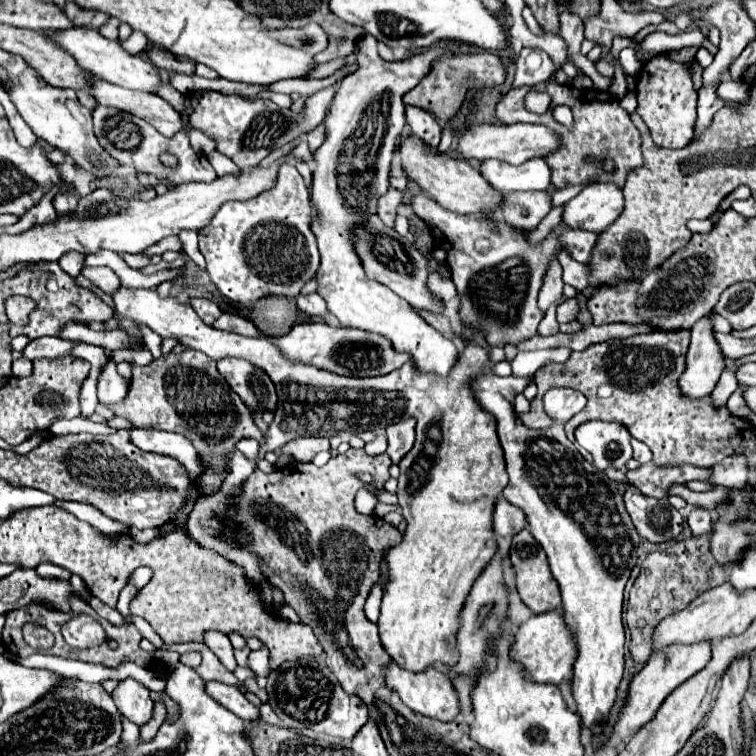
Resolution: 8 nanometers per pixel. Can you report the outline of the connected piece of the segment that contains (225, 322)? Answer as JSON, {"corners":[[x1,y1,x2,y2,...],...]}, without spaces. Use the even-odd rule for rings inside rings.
{"corners":[[221,314,213,328,221,328,221,330,227,330,227,332,235,332,235,334,241,334,241,336,263,336,255,324,251,324,251,320,243,318,243,316,237,316,237,314]]}

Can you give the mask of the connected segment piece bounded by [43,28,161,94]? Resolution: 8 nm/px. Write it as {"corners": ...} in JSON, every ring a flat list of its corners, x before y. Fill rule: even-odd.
{"corners":[[67,28,65,32,43,32,51,42,59,44,59,48,63,48,65,52,69,52,75,62,91,72,93,76,107,80,111,84,117,84,121,88,129,88,129,90,141,90,141,92,157,92,159,86,159,70,145,58,141,56,133,56,127,54,119,42,111,42,105,36,101,36,99,32,91,30,91,28]]}

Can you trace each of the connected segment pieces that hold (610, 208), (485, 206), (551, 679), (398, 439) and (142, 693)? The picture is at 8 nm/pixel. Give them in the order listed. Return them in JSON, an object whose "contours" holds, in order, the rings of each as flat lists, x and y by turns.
{"contours":[[[591,184,573,200,563,204,561,224,599,234,613,224,613,220,623,212,623,206,623,192,615,184]],[[415,136,401,138,401,144,397,148,401,156,403,170,409,180,417,182,419,188,429,194,439,206,457,212,457,214,479,214,479,212,495,212,501,202,501,192,493,190,487,180,479,174,479,170,469,164,467,160,451,158,447,154,441,154,433,150,431,146,423,144,423,140]],[[551,610,547,614,533,614,525,624,521,624,517,628,509,656,511,656,511,660,515,660,523,666,527,680,559,686,559,684,571,680,573,662,575,662,575,644,571,644,571,642,573,642,573,636,559,612]],[[413,420,397,422,395,426,391,426,391,430,387,430,387,440,389,440,387,454,395,464,399,464,399,460,413,448,415,422]],[[125,678,113,690,113,702,123,716,127,716,135,724,145,724,153,712,153,700,149,696,149,688,133,678]]]}

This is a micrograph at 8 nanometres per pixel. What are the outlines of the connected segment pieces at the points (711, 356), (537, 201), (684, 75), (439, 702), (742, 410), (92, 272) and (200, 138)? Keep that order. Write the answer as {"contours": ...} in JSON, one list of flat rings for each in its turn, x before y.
{"contours":[[[701,318,691,328,691,346,685,360,685,372,679,380,679,390,691,400,709,396,725,368,723,354,713,338,713,328,707,318]],[[505,192,503,218,519,232,531,232,551,210,551,200,545,192]],[[657,54,651,60,645,62,639,80,637,80,637,114,641,114,641,118,645,120,645,124,651,130,651,136,655,144,663,148,681,149,687,146,693,138,693,126,695,126,695,118,697,118,697,90,693,86,693,70,691,66,695,64,695,60,691,62,675,62,670,60,665,54]],[[393,660,387,662,389,666,385,668,385,678,387,678,387,686,391,690,395,690,399,694,399,698,403,700,403,704,407,704,409,708,413,708,415,712,421,712,425,716,437,718,437,720,455,720,455,716,459,714,459,704,457,704,457,694,451,688,449,678,437,670,437,668,425,668,423,672,407,672,405,668,399,668,393,664]],[[737,388,737,392,727,400,727,408,733,416,739,416,739,418,747,418,747,420,753,420,753,414,751,410,745,406,745,400,741,398,741,388]],[[85,267,80,273,110,296,120,287,119,278,109,267]],[[195,128,189,130,189,140,191,140,191,146,197,154,209,154,215,148,215,142,209,136,205,136,203,132,195,130]]]}

